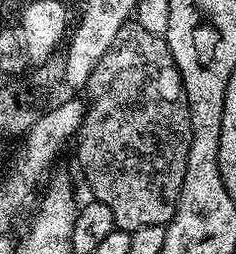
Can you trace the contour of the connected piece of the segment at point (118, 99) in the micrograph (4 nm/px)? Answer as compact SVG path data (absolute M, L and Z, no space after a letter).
M135 21L124 23L122 29L118 29L118 37L114 37L110 49L106 49L102 61L98 61L98 65L94 65L94 73L90 73L86 88L86 102L85 117L81 123L79 134L74 139L74 145L76 144L76 159L80 162L81 169L84 170L84 179L88 182L89 189L92 190L91 198L97 203L106 205L110 209L110 213L114 213L114 221L119 230L133 232L146 225L164 227L174 217L176 206L180 200L180 190L186 177L186 161L192 140L190 109L188 102L184 99L184 86L180 80L178 69L174 65L174 57L168 48L167 38L149 33L147 29L142 29L142 25L138 25Z

